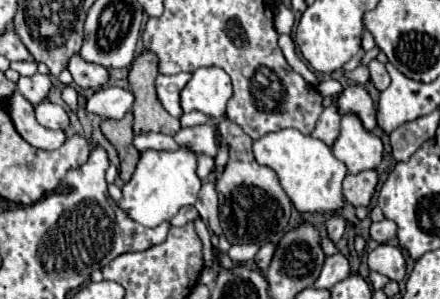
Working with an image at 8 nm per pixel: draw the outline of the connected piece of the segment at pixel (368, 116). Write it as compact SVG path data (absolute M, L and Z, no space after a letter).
M355 85L355 87L343 89L339 101L334 101L332 97L325 97L323 99L324 107L328 107L333 103L339 107L341 113L349 113L349 111L357 113L361 117L363 127L367 131L373 131L377 127L377 109L375 109L375 103L373 103L373 99L369 97L369 93L363 87Z

